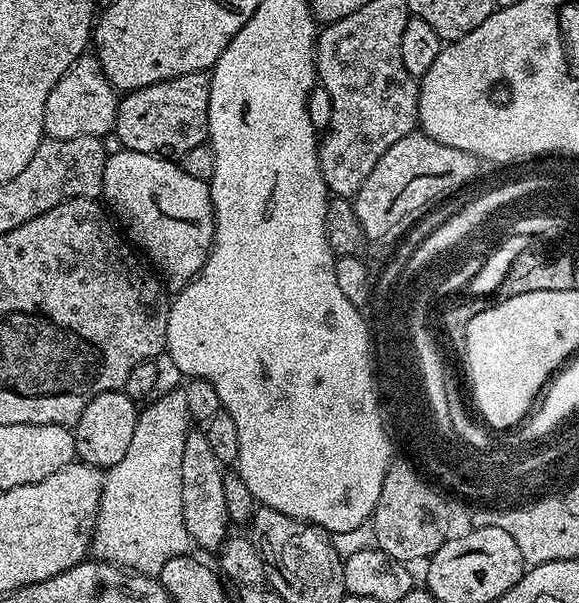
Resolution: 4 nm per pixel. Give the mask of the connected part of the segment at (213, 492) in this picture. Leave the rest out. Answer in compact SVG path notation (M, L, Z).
M190 430L187 441L183 441L183 469L181 470L181 496L183 497L183 525L187 525L192 546L194 548L202 547L210 553L216 552L225 543L227 536L231 531L229 514L227 513L227 500L223 497L223 477L226 468L215 457L211 445L207 442L204 430Z

